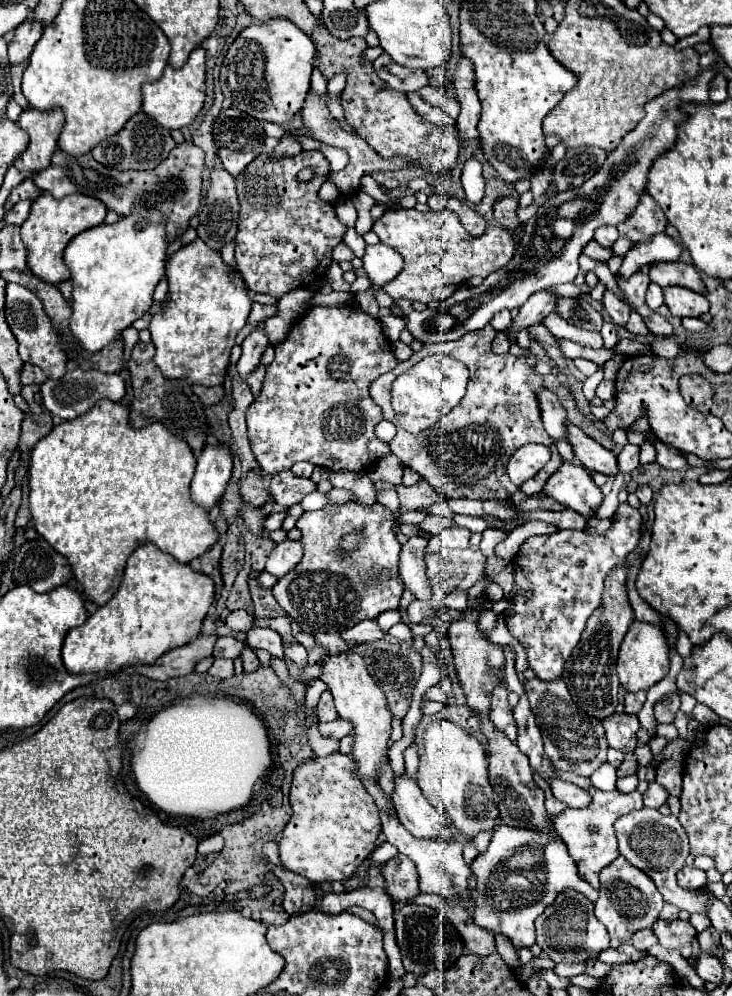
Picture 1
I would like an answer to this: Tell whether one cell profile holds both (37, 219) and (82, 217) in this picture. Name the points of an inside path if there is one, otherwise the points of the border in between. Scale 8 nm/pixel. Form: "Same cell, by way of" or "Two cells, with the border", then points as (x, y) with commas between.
Same cell, by way of (78, 220)

